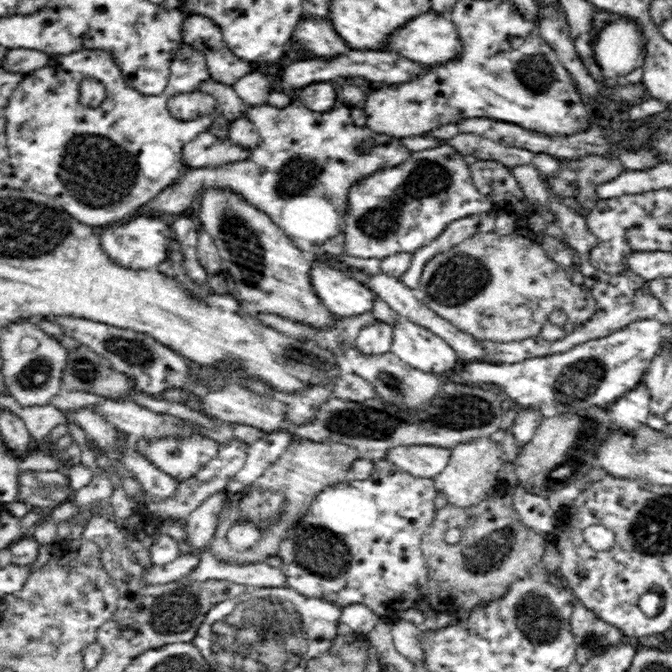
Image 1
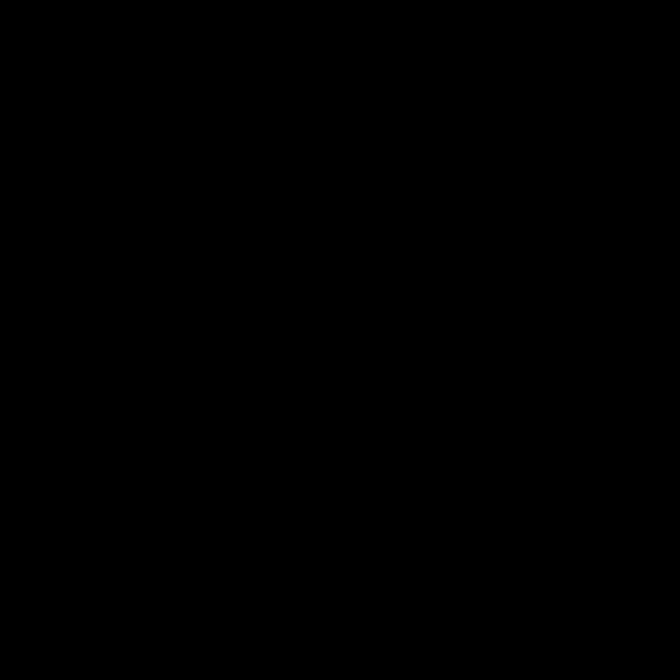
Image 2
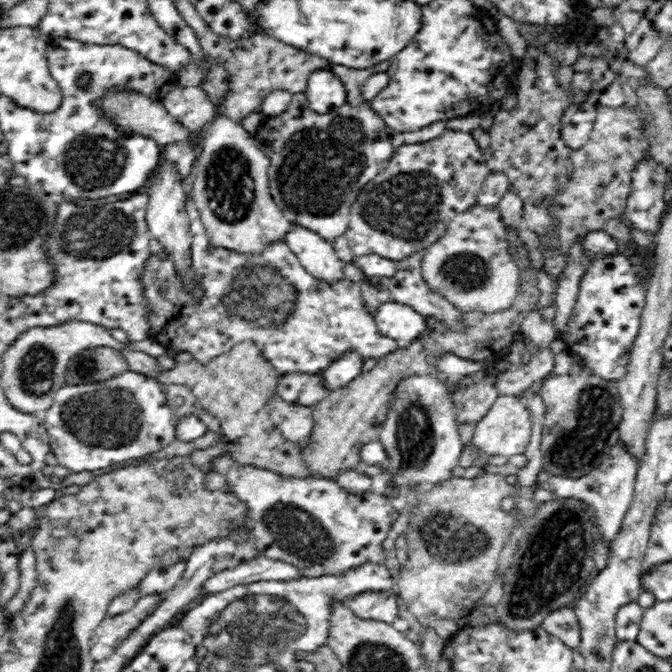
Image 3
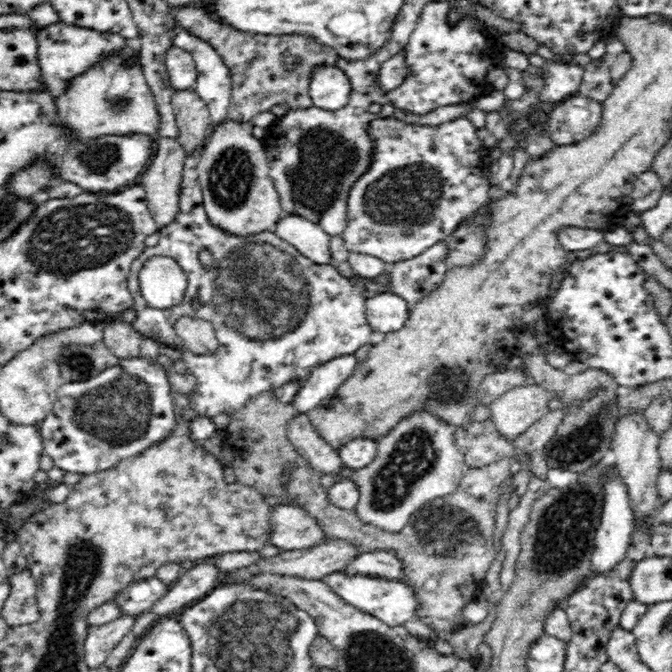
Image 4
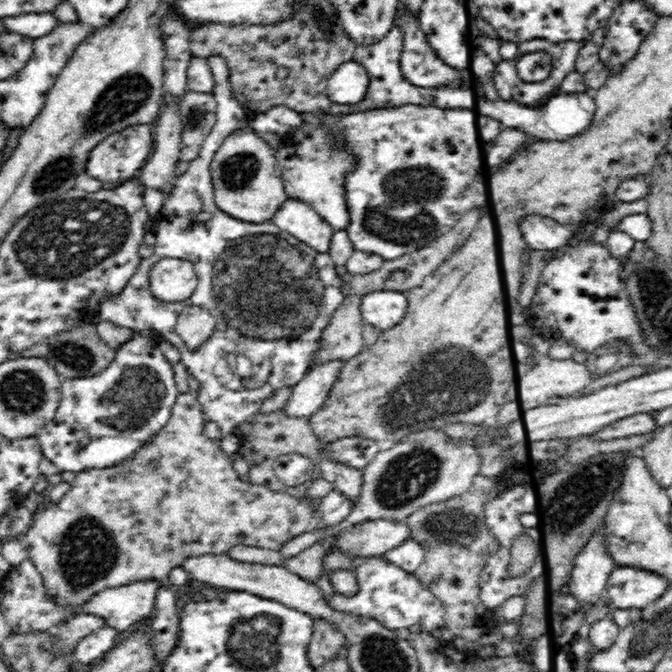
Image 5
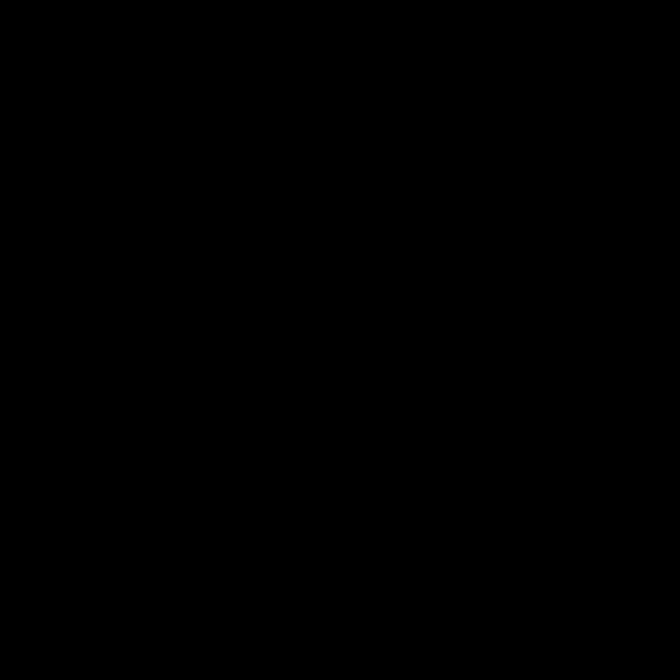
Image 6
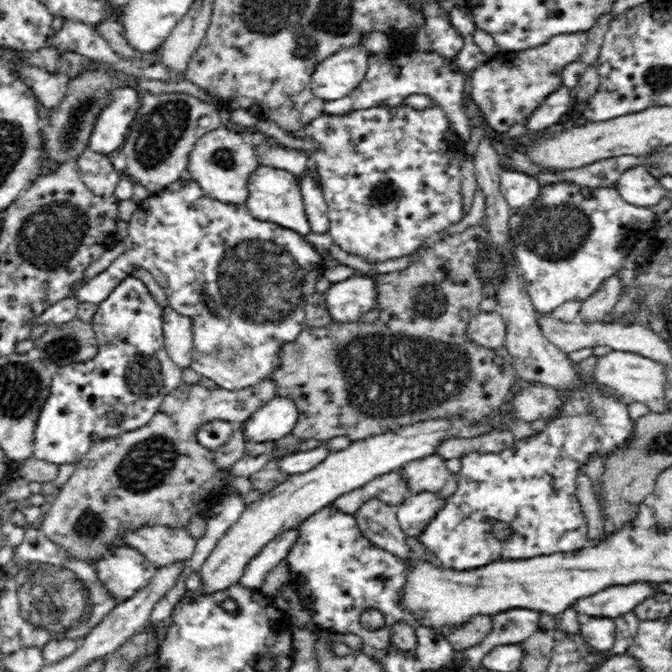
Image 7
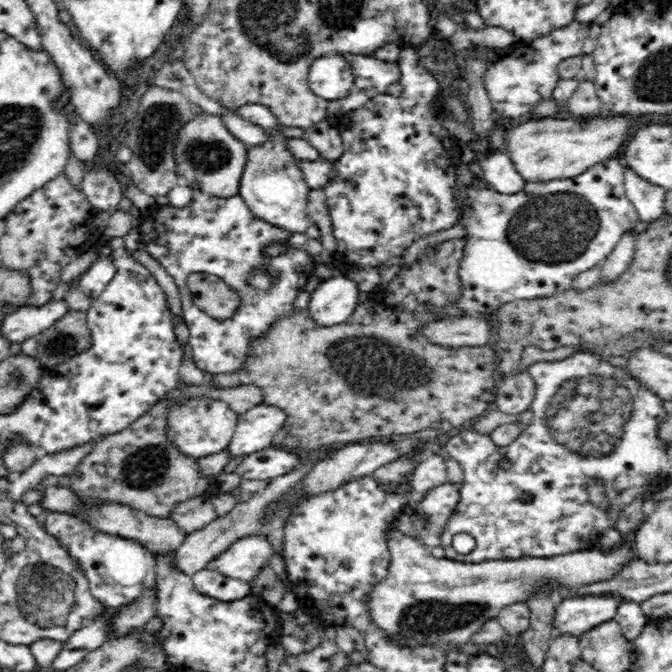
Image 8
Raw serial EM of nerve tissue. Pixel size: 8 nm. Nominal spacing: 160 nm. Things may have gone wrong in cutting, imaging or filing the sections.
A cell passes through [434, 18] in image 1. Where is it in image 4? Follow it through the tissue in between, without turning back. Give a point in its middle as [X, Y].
[356, 19]

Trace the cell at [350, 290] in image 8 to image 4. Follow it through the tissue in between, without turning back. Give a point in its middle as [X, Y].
[386, 313]

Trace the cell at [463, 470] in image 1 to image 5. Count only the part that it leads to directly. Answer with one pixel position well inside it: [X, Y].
[550, 378]

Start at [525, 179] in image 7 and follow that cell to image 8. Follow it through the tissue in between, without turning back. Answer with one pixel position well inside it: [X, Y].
[497, 166]

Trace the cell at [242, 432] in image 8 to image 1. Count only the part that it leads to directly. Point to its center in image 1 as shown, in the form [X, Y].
[377, 339]

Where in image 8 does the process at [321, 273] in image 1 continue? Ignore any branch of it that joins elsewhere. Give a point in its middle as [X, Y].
[273, 187]

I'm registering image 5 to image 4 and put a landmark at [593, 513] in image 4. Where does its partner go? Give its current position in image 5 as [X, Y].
[582, 514]

